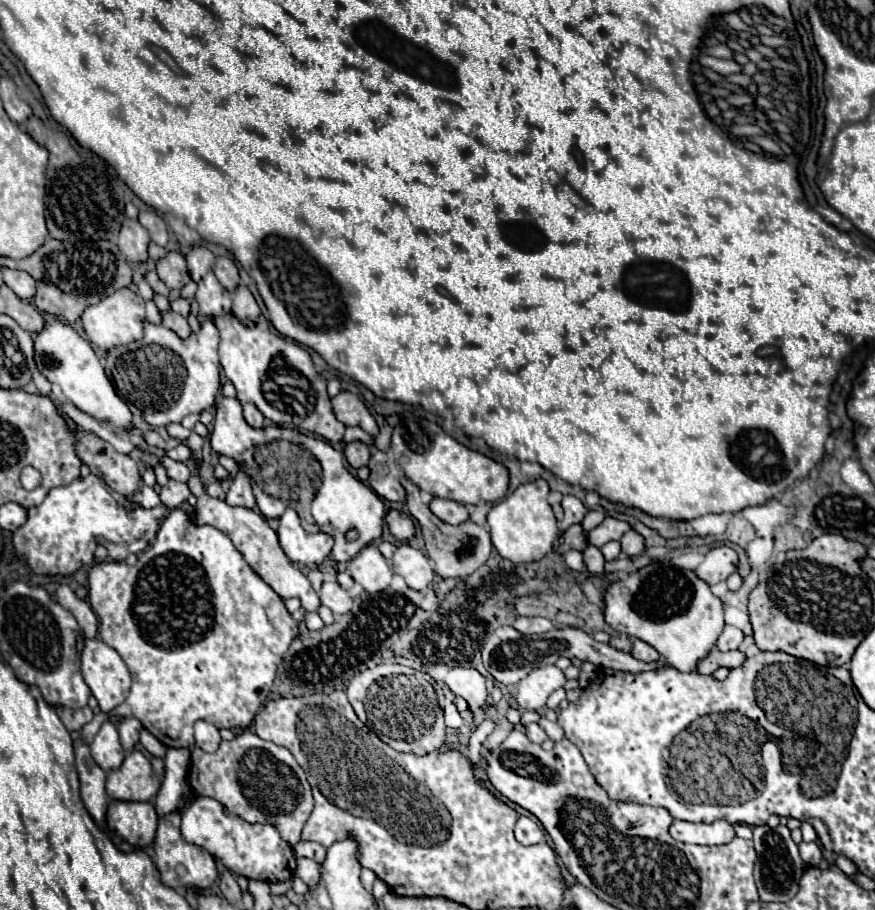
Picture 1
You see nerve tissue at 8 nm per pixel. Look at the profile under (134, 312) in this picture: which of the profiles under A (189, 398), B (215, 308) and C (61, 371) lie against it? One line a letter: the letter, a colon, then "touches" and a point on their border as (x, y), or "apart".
A: touches (131, 340)
B: apart
C: touches (92, 345)

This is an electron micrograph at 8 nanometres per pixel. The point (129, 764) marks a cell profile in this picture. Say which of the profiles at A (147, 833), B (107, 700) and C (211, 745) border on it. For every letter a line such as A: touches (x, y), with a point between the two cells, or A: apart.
A: touches (131, 801)
B: apart
C: apart

